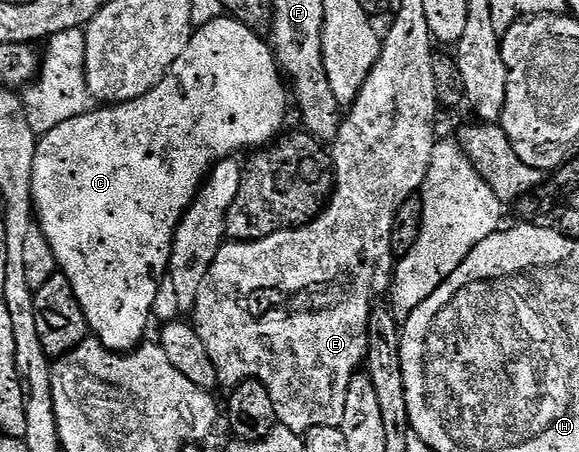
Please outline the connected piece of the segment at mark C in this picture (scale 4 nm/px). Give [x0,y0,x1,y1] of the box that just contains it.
[32,17,290,353]

